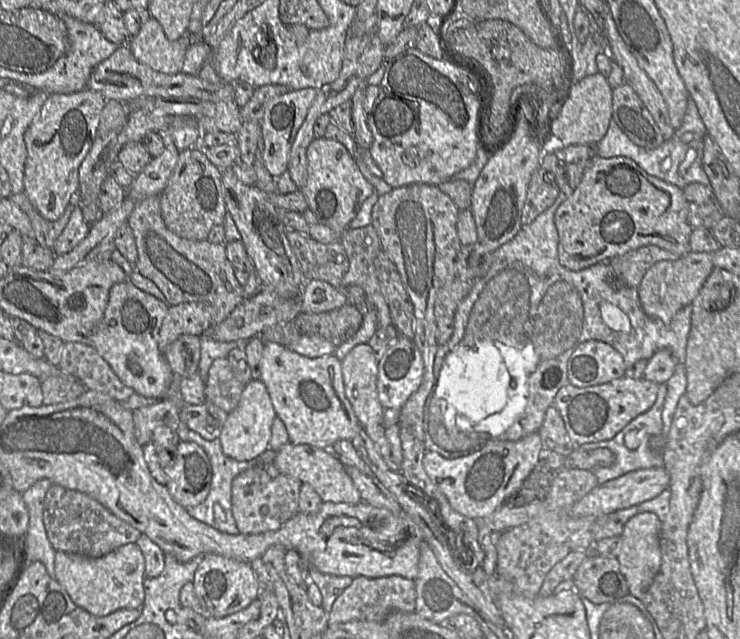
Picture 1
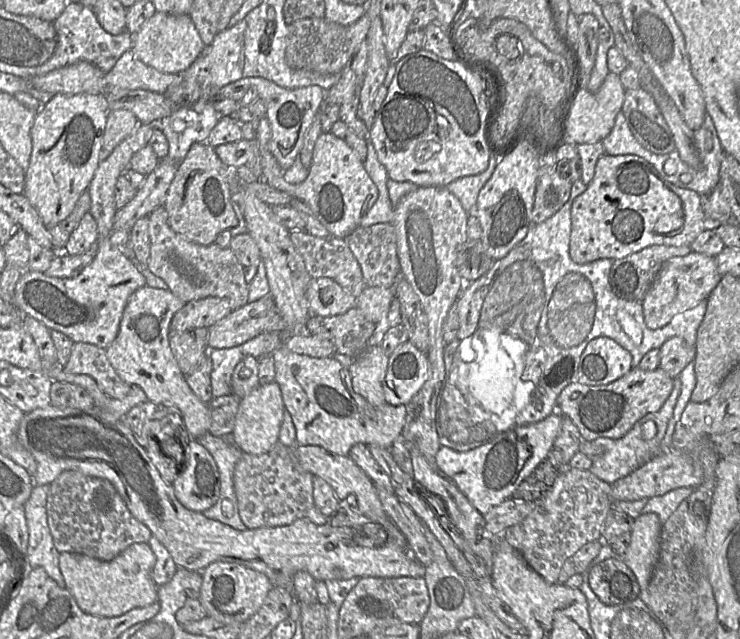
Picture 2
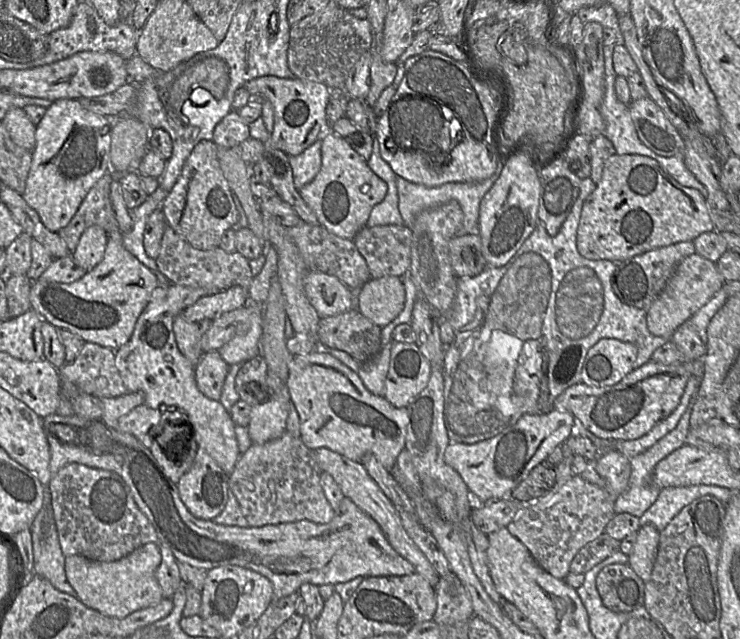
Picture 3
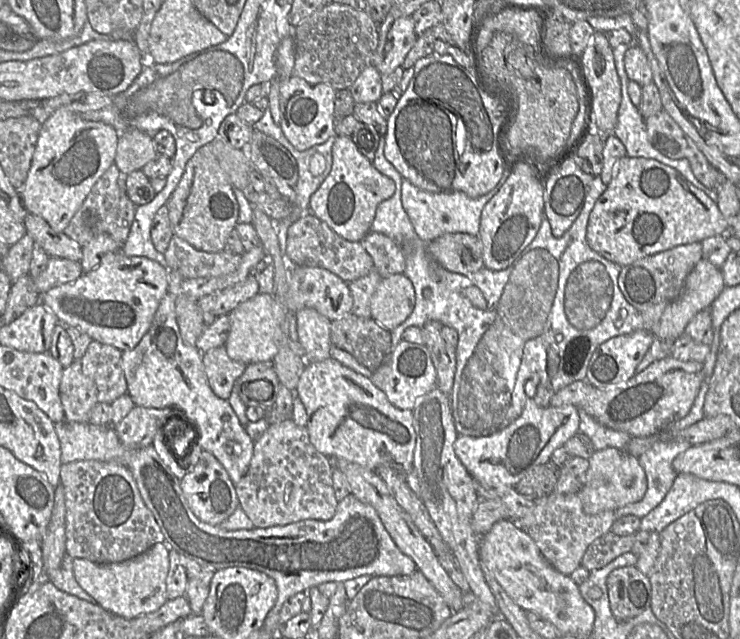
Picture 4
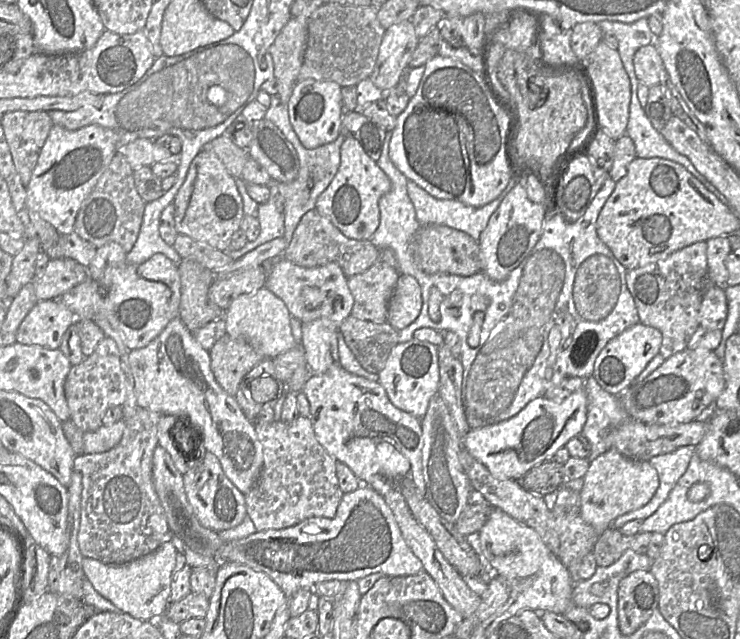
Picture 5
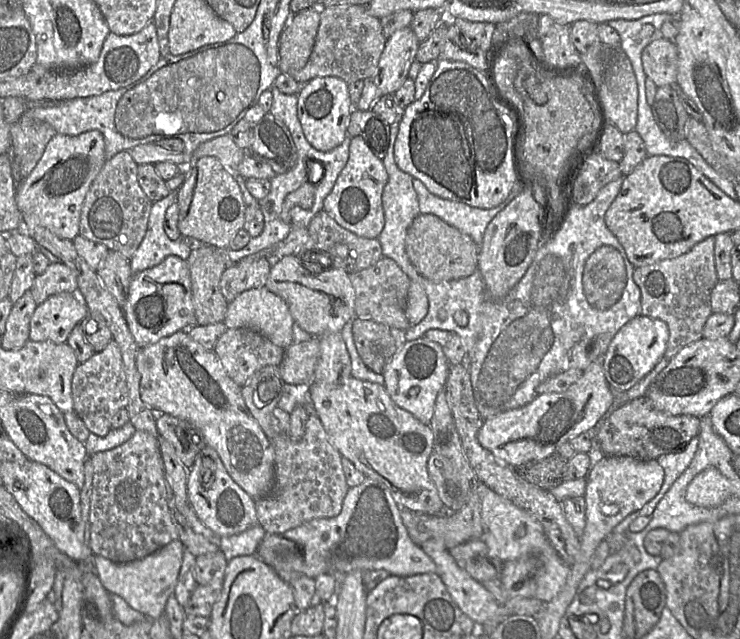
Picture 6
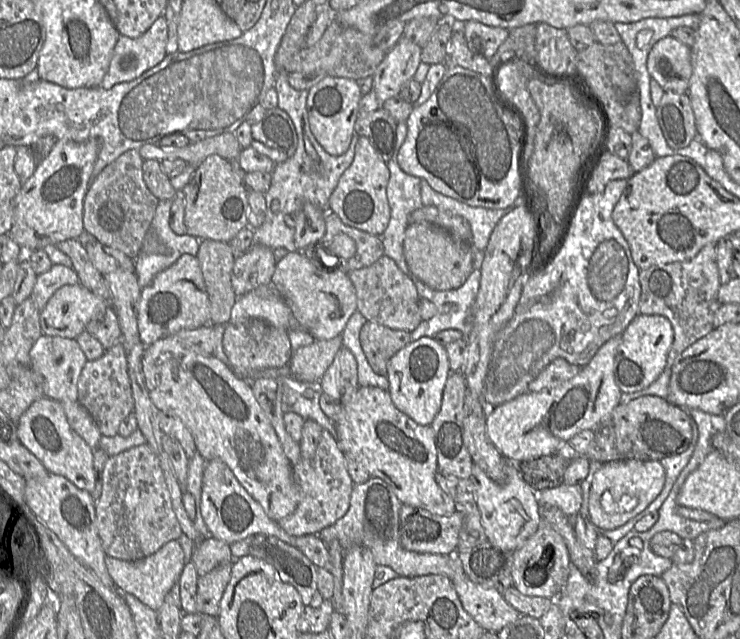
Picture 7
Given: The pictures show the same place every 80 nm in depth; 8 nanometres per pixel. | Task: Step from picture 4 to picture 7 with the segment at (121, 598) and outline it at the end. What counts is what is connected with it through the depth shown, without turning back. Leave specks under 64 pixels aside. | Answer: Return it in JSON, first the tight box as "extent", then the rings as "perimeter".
{"extent":[105,540,184,611],"perimeter":[[[171,540],[155,553],[140,560],[125,561],[106,555],[105,564],[118,589],[134,595],[142,603],[158,611],[184,568],[184,552],[177,540]]]}

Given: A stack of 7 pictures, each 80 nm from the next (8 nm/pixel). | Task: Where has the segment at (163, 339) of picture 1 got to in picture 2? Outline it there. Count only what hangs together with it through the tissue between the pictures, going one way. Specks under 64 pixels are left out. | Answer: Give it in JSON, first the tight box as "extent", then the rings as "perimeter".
{"extent":[170,297,233,332],"perimeter":[[[206,297],[185,303],[170,323],[170,332],[180,332],[190,328],[210,328],[217,321],[233,311],[228,298]]]}

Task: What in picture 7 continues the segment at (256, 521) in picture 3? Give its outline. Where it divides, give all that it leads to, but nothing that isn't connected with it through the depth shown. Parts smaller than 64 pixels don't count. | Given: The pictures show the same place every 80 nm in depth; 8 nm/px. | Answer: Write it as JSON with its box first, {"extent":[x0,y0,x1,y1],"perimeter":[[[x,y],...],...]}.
{"extent":[278,429,354,536],"perimeter":[[[325,429],[321,433],[315,455],[311,460],[300,458],[292,466],[292,478],[299,489],[299,501],[295,510],[278,522],[293,536],[318,534],[343,517],[349,508],[354,487],[346,467],[346,458],[334,437]]]}

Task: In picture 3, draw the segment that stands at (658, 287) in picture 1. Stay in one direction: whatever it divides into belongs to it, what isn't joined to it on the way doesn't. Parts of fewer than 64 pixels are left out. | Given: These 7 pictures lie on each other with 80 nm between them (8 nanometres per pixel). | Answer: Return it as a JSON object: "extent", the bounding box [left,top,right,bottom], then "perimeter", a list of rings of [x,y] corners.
{"extent":[647,253,724,338],"perimeter":[[[696,253],[686,257],[678,264],[665,288],[647,310],[649,331],[655,336],[671,338],[683,323],[722,288],[724,283],[714,262]]]}

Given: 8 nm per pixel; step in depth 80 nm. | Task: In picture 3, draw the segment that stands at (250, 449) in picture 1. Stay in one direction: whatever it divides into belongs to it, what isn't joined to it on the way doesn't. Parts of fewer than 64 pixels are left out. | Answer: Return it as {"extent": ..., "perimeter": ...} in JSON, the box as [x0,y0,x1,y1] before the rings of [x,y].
{"extent":[247,387,291,444],"perimeter":[[[283,387],[280,392],[274,392],[266,402],[252,406],[247,429],[253,444],[266,443],[286,431],[291,404],[287,387]]]}

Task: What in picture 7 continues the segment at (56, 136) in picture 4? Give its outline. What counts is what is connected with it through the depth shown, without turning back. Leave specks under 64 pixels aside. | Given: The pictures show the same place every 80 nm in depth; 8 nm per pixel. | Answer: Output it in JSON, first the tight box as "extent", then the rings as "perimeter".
{"extent":[8,138,100,251],"perimeter":[[[95,138],[84,142],[58,140],[49,154],[40,158],[33,175],[23,182],[14,198],[13,224],[8,235],[24,251],[82,237],[84,198],[99,149],[100,141]]]}

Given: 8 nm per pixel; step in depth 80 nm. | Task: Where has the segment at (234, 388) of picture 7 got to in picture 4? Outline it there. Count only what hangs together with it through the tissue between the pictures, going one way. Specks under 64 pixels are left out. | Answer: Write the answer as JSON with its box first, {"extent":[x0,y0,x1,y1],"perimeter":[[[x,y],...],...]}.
{"extent":[121,291,254,485],"perimeter":[[[168,291],[138,345],[122,351],[121,365],[127,382],[127,394],[135,406],[172,409],[176,411],[176,417],[182,416],[183,426],[189,424],[194,429],[193,440],[196,438],[200,447],[219,461],[235,485],[248,470],[254,441],[228,400],[216,396],[209,386],[203,353],[183,340],[177,323],[175,299],[176,295]]]}

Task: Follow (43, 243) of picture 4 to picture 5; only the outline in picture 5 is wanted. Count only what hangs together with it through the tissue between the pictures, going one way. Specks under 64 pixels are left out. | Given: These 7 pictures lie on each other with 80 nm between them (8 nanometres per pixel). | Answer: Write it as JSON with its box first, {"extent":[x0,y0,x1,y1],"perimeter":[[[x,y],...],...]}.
{"extent":[42,232,97,267],"perimeter":[[[72,232],[60,235],[55,246],[42,248],[42,251],[50,259],[69,258],[87,267],[93,260],[97,247]]]}

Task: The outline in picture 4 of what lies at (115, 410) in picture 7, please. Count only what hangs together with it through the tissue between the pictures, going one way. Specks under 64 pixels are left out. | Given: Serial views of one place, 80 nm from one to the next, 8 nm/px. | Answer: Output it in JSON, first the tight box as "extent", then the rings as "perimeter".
{"extent":[60,341,127,423],"perimeter":[[[92,341],[82,358],[63,370],[60,383],[60,399],[65,419],[70,422],[89,423],[92,408],[98,403],[111,404],[127,394],[127,382],[121,365],[122,351],[118,348]]]}

